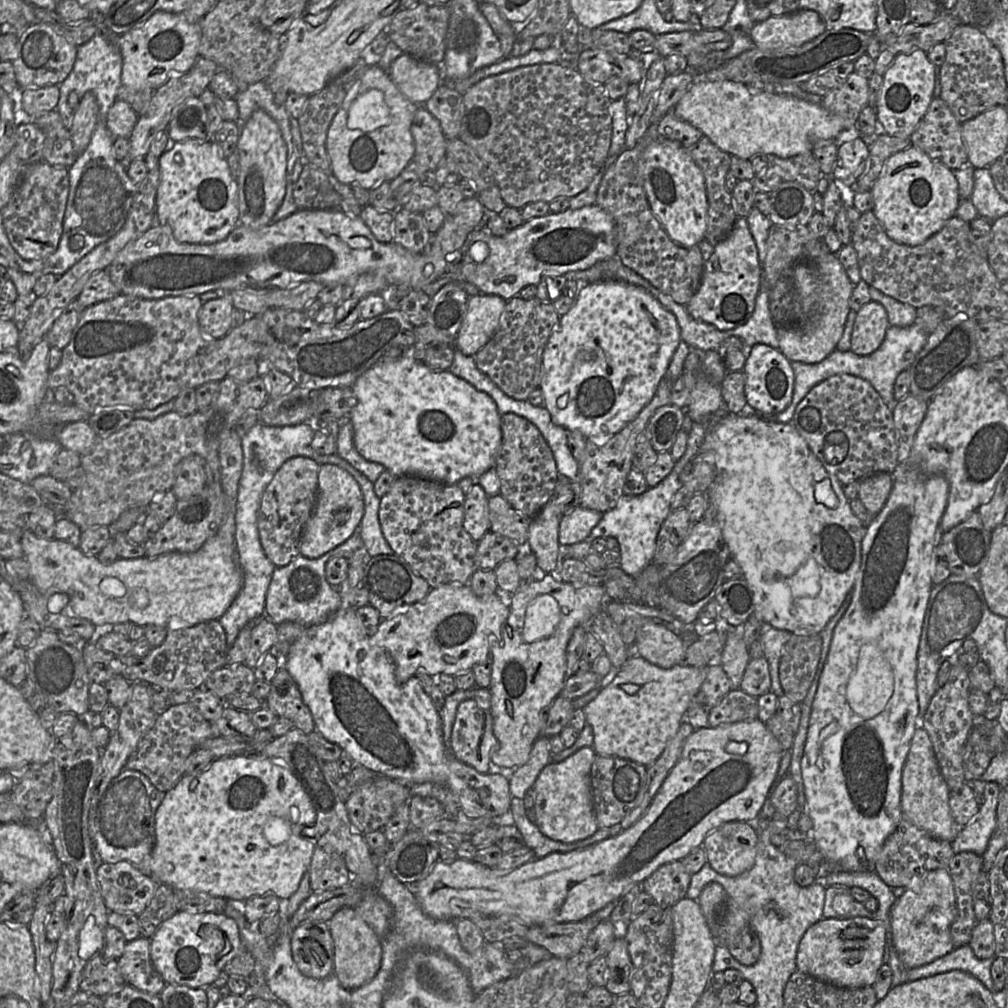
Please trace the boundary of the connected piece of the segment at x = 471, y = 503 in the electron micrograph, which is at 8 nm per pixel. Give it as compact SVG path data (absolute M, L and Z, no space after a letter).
M478 482L465 495L463 527L475 542L490 530L488 498Z

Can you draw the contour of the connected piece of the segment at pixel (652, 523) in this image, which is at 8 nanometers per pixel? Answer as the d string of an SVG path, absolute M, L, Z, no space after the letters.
M723 405L715 412L708 421L703 423L692 423L691 431L687 436L687 448L683 456L674 464L671 473L654 487L648 487L640 495L623 494L617 501L616 505L603 513L601 520L591 530L586 540L591 541L597 537L614 537L620 547L619 567L623 572L634 579L652 562L656 539L660 528L672 511L670 504L675 493L683 486L679 480L679 475L684 466L691 461L699 452L707 431L725 415L731 413Z

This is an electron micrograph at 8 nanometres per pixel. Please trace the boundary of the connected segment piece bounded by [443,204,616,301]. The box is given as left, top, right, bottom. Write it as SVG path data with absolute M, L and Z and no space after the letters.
M597 204L590 205L590 206L584 206L579 209L567 209L564 212L560 213L549 213L545 216L541 217L535 217L528 221L525 221L521 226L511 229L508 231L507 234L504 236L496 236L492 234L490 229L486 226L486 224L482 224L476 229L487 229L488 234L488 241L485 242L488 246L489 253L487 257L482 262L476 262L472 259L470 256L470 249L468 250L468 254L463 255L462 253L462 260L460 262L453 262L452 265L450 265L450 271L443 276L450 277L453 279L453 281L456 282L469 282L476 286L481 293L483 294L491 294L491 295L498 295L505 299L506 301L510 300L511 298L518 296L519 292L526 287L527 285L534 284L537 285L539 282L544 279L545 277L549 276L559 276L559 275L565 275L569 272L577 272L582 271L590 268L595 263L611 258L616 255L616 241L615 241L615 224L612 216L605 211L603 208L598 206Z

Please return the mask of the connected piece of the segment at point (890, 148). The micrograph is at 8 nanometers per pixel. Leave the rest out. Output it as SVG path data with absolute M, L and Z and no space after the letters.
M881 129L878 134L868 140L869 157L865 174L850 188L854 191L871 191L876 180L881 175L888 158L909 146L910 137L895 137L888 135Z

